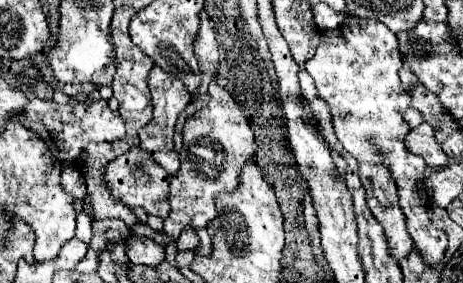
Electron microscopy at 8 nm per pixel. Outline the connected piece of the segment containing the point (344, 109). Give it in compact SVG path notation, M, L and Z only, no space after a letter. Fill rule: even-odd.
M351 18L349 26L339 26L331 34L321 36L321 44L311 60L305 62L307 72L313 76L317 94L327 102L331 122L339 142L359 162L373 162L385 166L397 184L399 206L405 214L407 232L415 242L427 266L437 266L445 258L447 234L435 228L427 216L429 202L423 190L425 162L411 156L403 146L409 126L403 122L403 112L409 108L409 94L403 90L397 76L401 68L397 36L381 22Z

